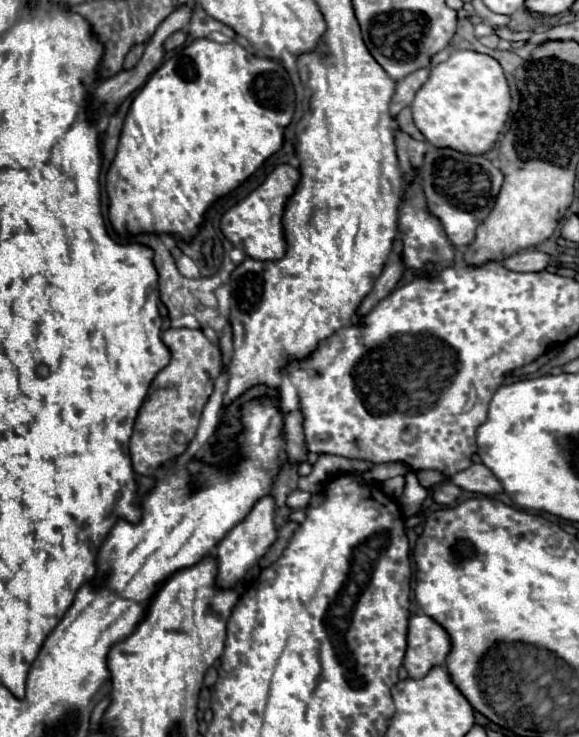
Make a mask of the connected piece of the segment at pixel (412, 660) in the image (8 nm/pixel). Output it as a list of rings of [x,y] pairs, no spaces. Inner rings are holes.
[[[412,615],[408,621],[408,647],[404,667],[412,679],[422,679],[430,667],[442,665],[450,653],[448,633],[428,615]]]

